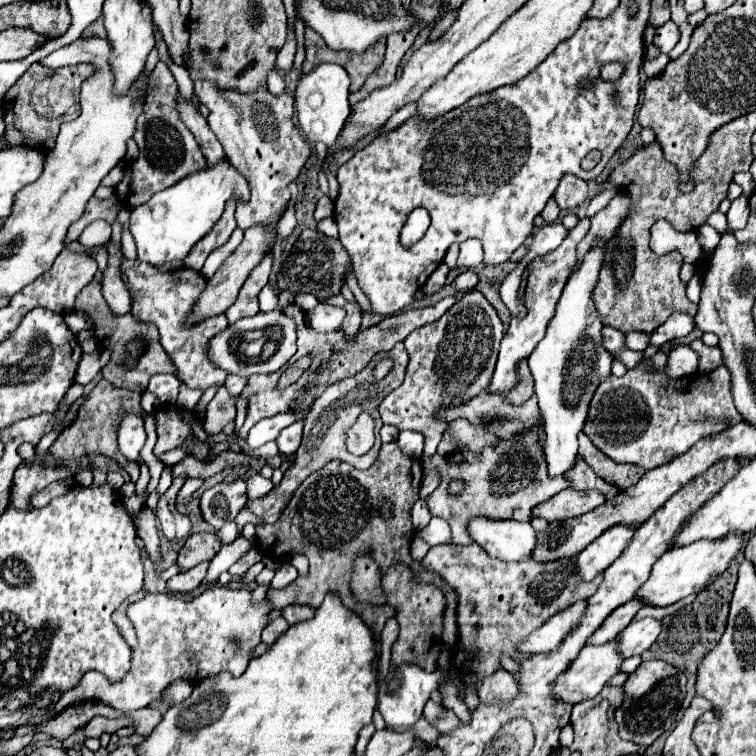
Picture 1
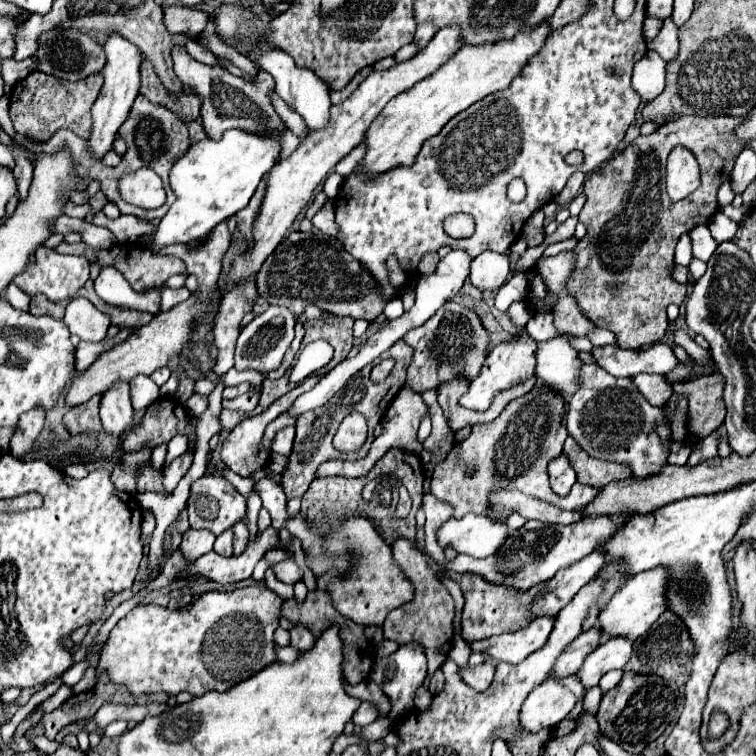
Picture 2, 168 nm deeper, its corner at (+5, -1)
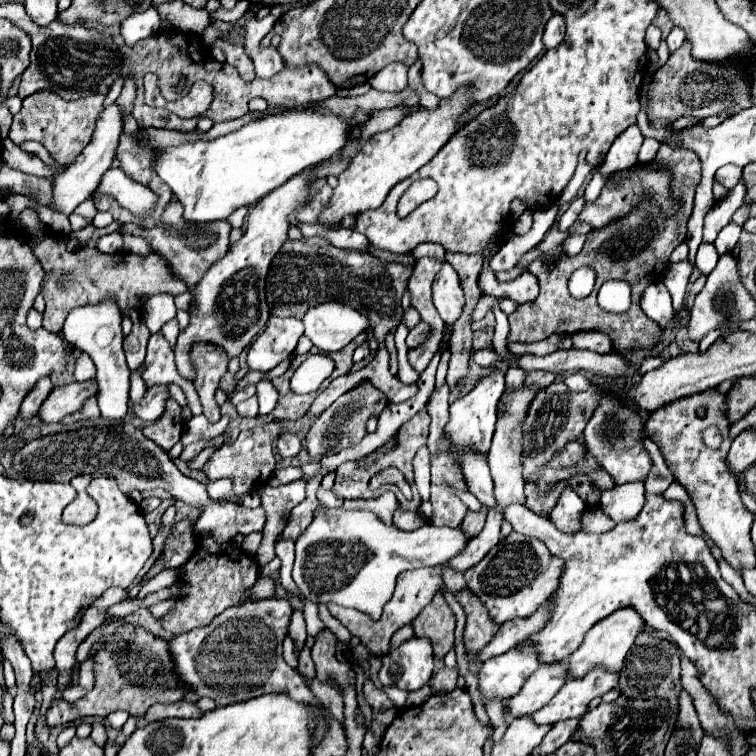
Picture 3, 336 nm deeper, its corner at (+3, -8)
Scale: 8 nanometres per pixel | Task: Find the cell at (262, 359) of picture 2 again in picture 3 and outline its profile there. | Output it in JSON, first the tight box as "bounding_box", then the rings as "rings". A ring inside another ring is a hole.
{"bounding_box":[246,316,304,372],"rings":[[[270,316],[266,330],[250,344],[246,354],[248,372],[266,372],[278,366],[296,348],[304,326],[298,318],[276,318]]]}

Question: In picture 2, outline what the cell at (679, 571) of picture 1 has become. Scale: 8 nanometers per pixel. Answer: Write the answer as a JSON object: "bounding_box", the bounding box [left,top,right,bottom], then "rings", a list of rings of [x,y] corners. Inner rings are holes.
{"bounding_box":[596,569,668,641],"rings":[[[650,569],[628,579],[628,583],[612,595],[612,601],[600,611],[596,627],[608,637],[626,637],[630,641],[638,639],[650,629],[650,625],[664,613],[664,585],[668,583],[668,573],[664,569]]]}

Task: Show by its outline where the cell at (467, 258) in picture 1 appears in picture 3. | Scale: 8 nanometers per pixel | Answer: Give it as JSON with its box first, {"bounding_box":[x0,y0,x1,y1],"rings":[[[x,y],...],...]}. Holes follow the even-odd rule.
{"bounding_box":[432,262,464,324],"rings":[[[444,262],[432,284],[432,300],[444,322],[454,324],[464,306],[464,292],[454,268]]]}

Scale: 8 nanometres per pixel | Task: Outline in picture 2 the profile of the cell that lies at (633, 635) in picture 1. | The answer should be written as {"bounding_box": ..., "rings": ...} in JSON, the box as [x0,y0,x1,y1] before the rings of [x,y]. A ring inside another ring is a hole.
{"bounding_box":[576,637,632,691],"rings":[[[624,637],[608,639],[586,657],[582,667],[576,671],[576,677],[588,691],[590,687],[596,687],[600,677],[610,669],[622,669],[630,661],[630,657],[632,657],[632,641]]]}

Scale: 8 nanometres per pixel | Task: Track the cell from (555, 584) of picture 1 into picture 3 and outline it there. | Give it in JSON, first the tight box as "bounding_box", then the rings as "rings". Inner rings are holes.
{"bounding_box":[456,588,500,652],"rings":[[[470,588],[456,592],[456,600],[462,604],[468,616],[464,630],[464,646],[468,652],[480,652],[494,638],[500,624],[494,624],[494,620],[490,620],[486,606],[478,600],[478,596],[474,596]]]}

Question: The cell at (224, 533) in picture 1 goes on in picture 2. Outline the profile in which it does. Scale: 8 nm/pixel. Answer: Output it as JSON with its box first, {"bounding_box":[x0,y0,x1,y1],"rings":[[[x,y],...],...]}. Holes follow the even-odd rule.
{"bounding_box":[180,531,216,561],"rings":[[[186,531],[182,535],[182,543],[180,543],[180,549],[182,549],[182,555],[186,555],[188,561],[196,561],[198,557],[206,555],[212,551],[212,545],[216,541],[216,535],[214,533],[206,533],[206,531]]]}

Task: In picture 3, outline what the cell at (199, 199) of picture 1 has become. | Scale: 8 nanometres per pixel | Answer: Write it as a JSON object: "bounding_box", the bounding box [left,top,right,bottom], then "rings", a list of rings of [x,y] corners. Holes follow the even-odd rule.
{"bounding_box":[154,108,370,220],"rings":[[[298,108],[284,110],[280,114],[266,114],[264,118],[212,142],[164,148],[154,170],[180,198],[180,204],[184,206],[184,220],[228,220],[228,216],[240,206],[248,208],[256,204],[262,196],[280,188],[294,174],[334,156],[334,152],[338,152],[338,148],[346,142],[350,126],[362,124],[366,116],[370,116],[370,112],[356,112],[354,120],[344,120],[336,114]]]}

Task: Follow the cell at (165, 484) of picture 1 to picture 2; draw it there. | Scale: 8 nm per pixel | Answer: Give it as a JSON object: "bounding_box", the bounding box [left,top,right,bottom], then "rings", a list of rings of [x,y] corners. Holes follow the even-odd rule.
{"bounding_box":[162,435,188,469],"rings":[[[176,435],[176,437],[168,443],[168,455],[166,455],[166,463],[164,463],[162,469],[166,469],[168,461],[172,461],[172,459],[178,457],[178,455],[182,455],[182,453],[186,451],[186,447],[188,447],[188,439],[186,439],[186,435]]]}

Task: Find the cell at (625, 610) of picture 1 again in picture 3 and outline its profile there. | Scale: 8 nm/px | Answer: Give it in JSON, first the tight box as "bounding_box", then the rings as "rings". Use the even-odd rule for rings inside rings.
{"bounding_box":[506,660,568,718],"rings":[[[566,660],[562,664],[540,664],[540,668],[526,680],[522,690],[506,702],[510,714],[514,718],[534,714],[546,702],[550,702],[562,684],[568,682],[566,664]]]}

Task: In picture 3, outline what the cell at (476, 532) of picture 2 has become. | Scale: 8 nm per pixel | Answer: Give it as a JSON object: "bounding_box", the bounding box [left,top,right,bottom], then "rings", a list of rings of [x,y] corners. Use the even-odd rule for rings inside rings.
{"bounding_box":[292,508,468,620],"rings":[[[330,508],[316,516],[296,540],[292,578],[312,602],[336,602],[378,620],[382,606],[394,592],[394,582],[400,572],[444,564],[458,556],[466,544],[468,538],[460,528],[424,524],[418,530],[404,532],[396,526],[386,526],[366,510]]]}

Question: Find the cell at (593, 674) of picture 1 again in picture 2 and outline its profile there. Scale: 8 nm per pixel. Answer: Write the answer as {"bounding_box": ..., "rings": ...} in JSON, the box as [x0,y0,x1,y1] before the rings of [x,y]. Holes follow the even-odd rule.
{"bounding_box":[518,675,584,733],"rings":[[[576,675],[564,677],[560,681],[544,681],[526,697],[518,721],[524,733],[538,733],[540,729],[552,729],[560,723],[584,697],[580,681]]]}

